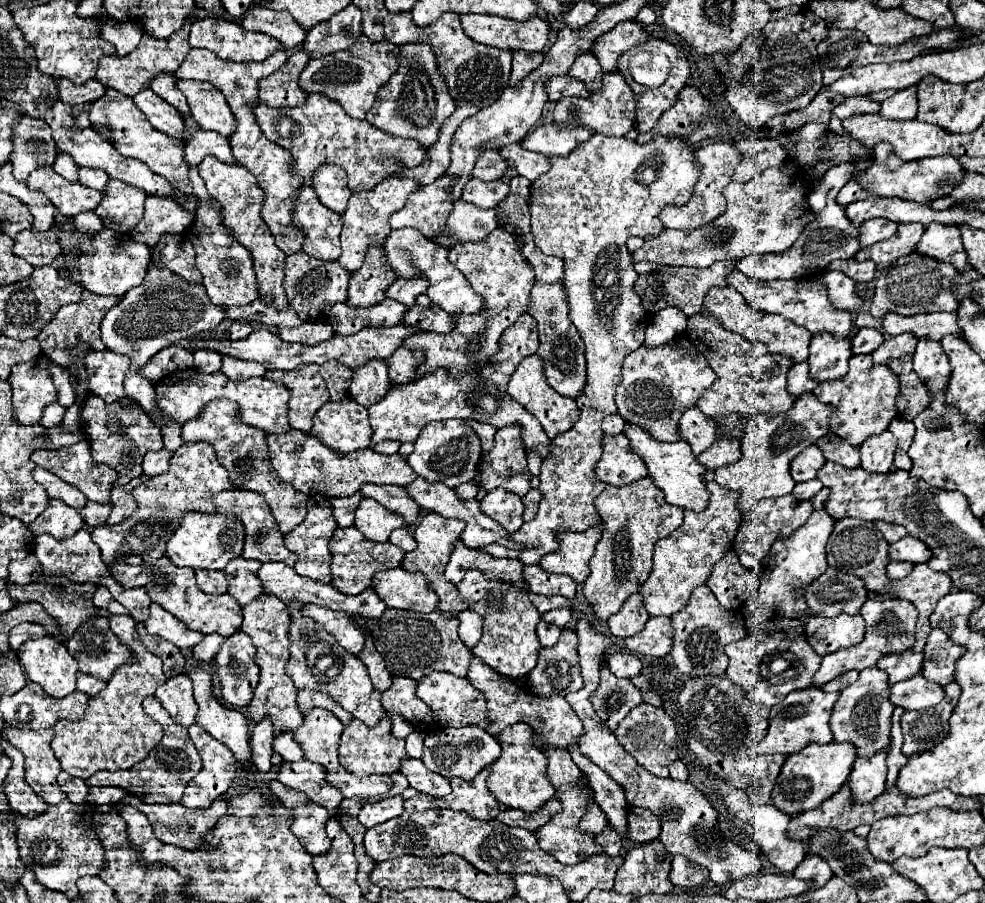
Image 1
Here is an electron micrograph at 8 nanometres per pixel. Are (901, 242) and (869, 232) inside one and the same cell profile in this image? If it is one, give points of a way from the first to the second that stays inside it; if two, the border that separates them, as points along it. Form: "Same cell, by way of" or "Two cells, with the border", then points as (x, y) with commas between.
Two cells, with the border (861, 248), (869, 247), (884, 239), (889, 239), (892, 235), (896, 234), (900, 223)

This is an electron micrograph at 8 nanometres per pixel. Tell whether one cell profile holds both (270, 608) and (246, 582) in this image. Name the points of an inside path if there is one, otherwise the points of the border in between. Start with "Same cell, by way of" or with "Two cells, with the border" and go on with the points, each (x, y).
Two cells, with the border (243, 608), (246, 605), (248, 605), (248, 603), (254, 601), (256, 597), (259, 597), (261, 594), (263, 594)

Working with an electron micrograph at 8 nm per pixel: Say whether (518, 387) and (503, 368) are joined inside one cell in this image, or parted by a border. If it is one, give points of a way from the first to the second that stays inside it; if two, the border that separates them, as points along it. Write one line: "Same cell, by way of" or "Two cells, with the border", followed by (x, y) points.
Two cells, with the border (537, 353), (522, 359), (522, 362), (509, 380), (507, 392), (513, 400), (516, 400), (526, 411), (529, 411), (536, 417), (544, 433), (551, 440)

